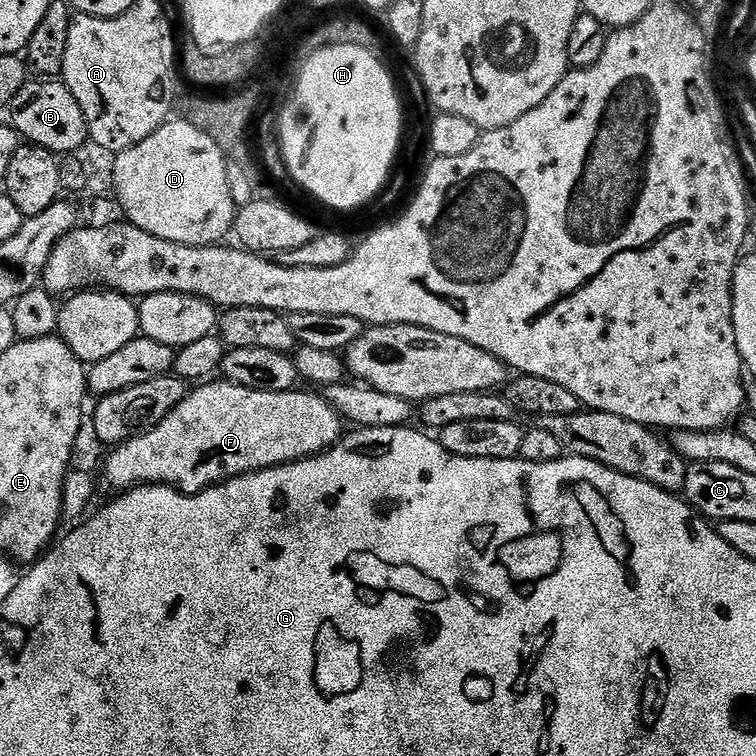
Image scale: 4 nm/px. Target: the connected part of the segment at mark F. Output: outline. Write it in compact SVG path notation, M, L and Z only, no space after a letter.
M223 378L201 383L193 387L187 398L174 406L174 410L170 410L162 422L123 444L115 445L102 464L104 480L115 490L139 488L142 484L166 484L179 492L195 494L213 488L215 484L233 480L236 476L261 472L263 468L273 468L295 460L307 460L309 456L327 452L345 435L345 421L323 395L315 391L300 391L270 394L266 390L250 390L246 386L231 384Z

